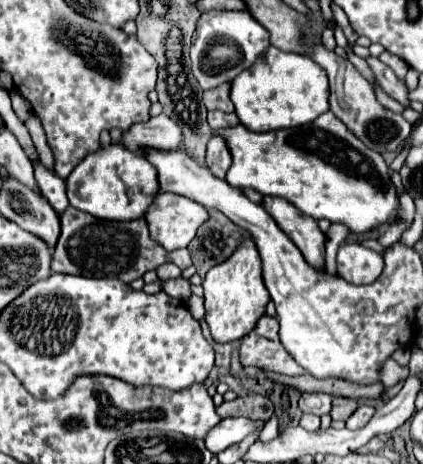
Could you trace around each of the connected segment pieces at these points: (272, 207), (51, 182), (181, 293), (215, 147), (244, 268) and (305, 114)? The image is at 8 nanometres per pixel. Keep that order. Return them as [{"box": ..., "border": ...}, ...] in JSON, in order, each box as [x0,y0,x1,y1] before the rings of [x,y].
[{"box":[265,197,325,269],"border":[[[265,197],[265,209],[269,209],[269,215],[293,239],[293,243],[303,253],[305,261],[313,269],[323,269],[325,267],[325,233],[319,229],[317,221],[301,213],[297,207],[289,205],[289,201],[279,197]]]},{"box":[33,161,69,213],"border":[[[33,161],[33,171],[35,171],[35,181],[43,197],[51,203],[51,207],[57,213],[63,213],[69,207],[69,201],[65,197],[65,181],[57,177],[51,169],[47,169],[41,161]]]},{"box":[161,277,191,301],"border":[[[183,277],[165,281],[165,283],[161,285],[161,289],[163,289],[169,297],[175,297],[175,299],[179,299],[179,301],[187,301],[189,295],[191,295],[191,283],[189,283],[187,279],[183,279]]]},{"box":[205,137,229,179],"border":[[[211,137],[207,143],[207,153],[205,153],[205,163],[209,167],[209,171],[219,177],[225,179],[227,169],[229,169],[229,149],[225,149],[225,141],[221,141],[219,137]]]},{"box":[205,239,271,343],"border":[[[245,239],[233,257],[213,269],[209,269],[205,283],[205,321],[209,325],[211,337],[217,343],[233,343],[243,339],[255,329],[257,321],[265,315],[265,307],[271,301],[267,287],[261,277],[261,259],[253,239]]]},{"box":[231,47,329,133],"border":[[[271,47],[269,53],[265,53],[265,61],[237,75],[237,81],[231,85],[231,101],[239,121],[249,131],[263,133],[299,127],[329,111],[327,73],[311,57]]]}]

